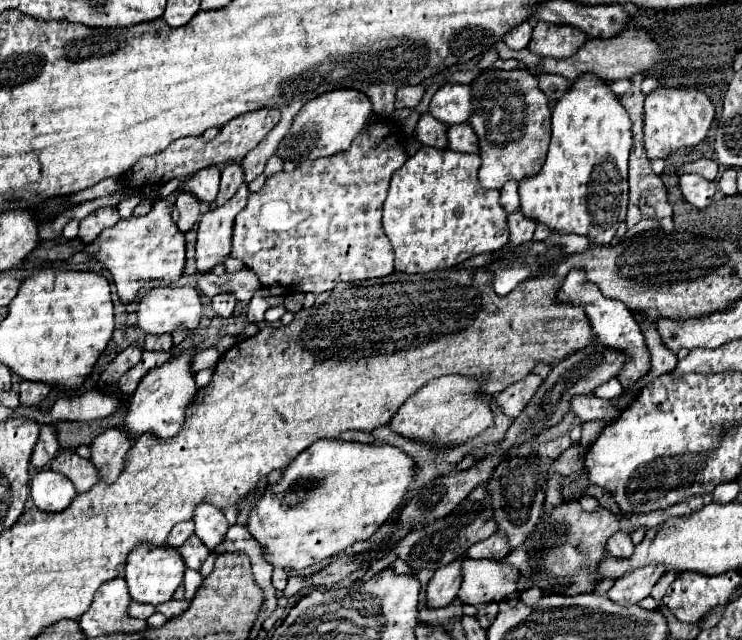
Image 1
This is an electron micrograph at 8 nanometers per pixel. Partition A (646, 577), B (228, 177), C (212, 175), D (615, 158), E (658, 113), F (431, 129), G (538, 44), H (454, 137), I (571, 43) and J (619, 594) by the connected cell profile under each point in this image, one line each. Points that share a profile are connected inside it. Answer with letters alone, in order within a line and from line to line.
A J
B
C
D
E
F
G I
H

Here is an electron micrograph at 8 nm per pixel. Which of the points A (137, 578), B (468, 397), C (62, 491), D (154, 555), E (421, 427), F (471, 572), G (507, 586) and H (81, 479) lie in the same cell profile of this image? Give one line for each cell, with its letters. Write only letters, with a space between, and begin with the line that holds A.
A D
B E
C
F G
H

